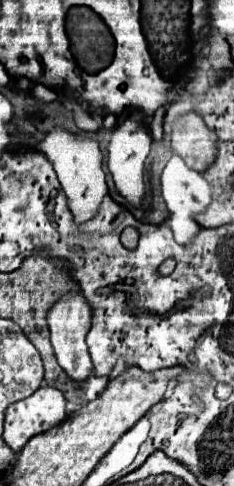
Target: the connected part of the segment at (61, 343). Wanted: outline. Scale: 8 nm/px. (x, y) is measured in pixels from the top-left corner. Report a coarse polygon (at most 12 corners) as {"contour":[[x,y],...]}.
{"contour":[[83,295],[61,299],[47,317],[59,367],[79,387],[95,371]]}

